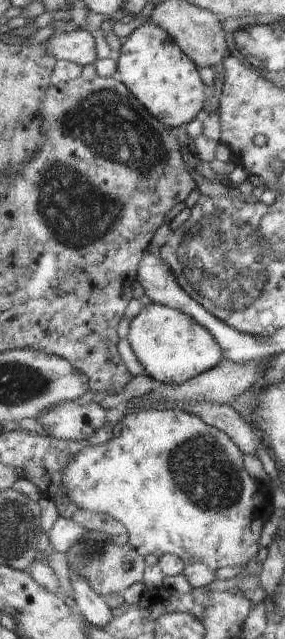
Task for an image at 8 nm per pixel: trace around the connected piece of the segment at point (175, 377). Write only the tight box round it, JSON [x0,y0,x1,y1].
[127,303,226,385]

